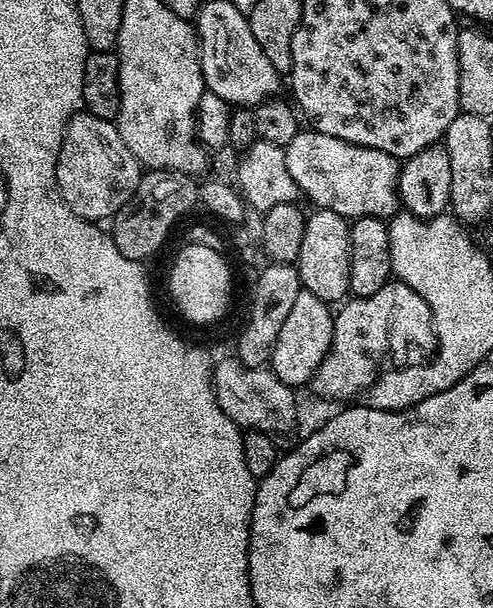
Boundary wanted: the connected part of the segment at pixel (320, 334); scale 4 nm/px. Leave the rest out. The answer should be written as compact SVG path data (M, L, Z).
M303 291L296 295L294 306L288 311L284 324L280 327L280 335L276 335L276 347L270 356L269 368L285 385L299 387L313 382L314 372L324 363L328 351L332 347L332 331L334 330L334 313L325 301L316 299L316 295Z

